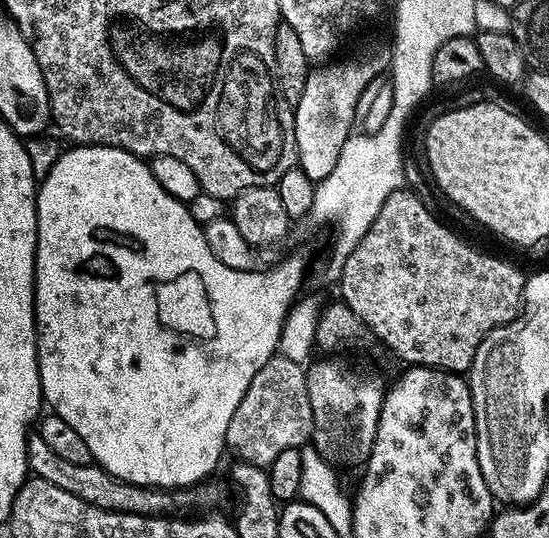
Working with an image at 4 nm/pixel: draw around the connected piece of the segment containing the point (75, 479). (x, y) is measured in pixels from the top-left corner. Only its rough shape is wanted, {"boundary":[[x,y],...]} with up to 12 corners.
{"boundary":[[28,439],[31,476],[94,507],[140,517],[212,511],[212,479],[186,489],[148,489],[101,465],[54,455]]}

